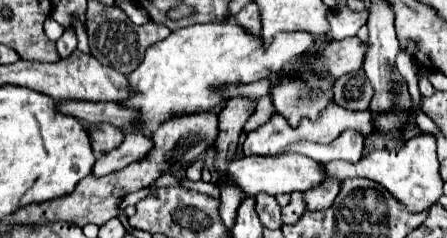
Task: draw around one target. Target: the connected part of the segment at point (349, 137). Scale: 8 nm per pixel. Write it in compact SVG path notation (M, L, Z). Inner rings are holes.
M346 130L340 138L336 138L330 144L301 141L287 146L285 152L305 155L318 162L332 162L332 160L358 162L364 152L364 138L354 130Z

